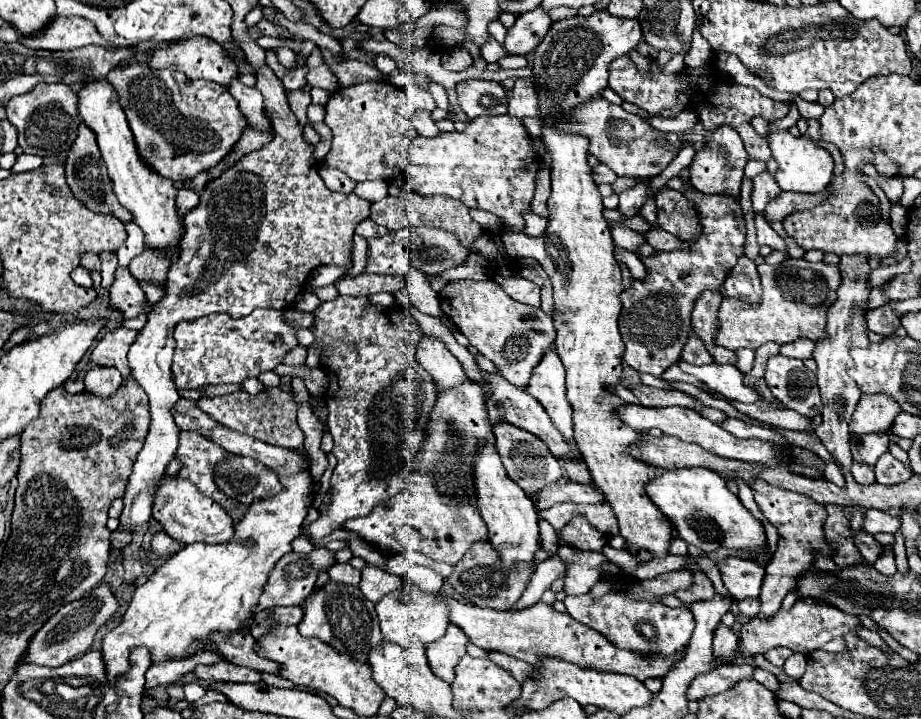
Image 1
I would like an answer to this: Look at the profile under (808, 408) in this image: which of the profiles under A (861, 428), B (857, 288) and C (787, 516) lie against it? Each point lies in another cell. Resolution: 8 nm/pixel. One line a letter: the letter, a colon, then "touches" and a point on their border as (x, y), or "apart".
A: apart
B: touches (819, 392)
C: apart

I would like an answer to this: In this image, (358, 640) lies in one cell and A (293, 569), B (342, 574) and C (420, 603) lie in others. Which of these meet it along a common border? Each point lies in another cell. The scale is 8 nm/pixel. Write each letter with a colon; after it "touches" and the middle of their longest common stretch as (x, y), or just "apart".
A: touches (306, 597)
B: touches (344, 583)
C: touches (378, 621)

